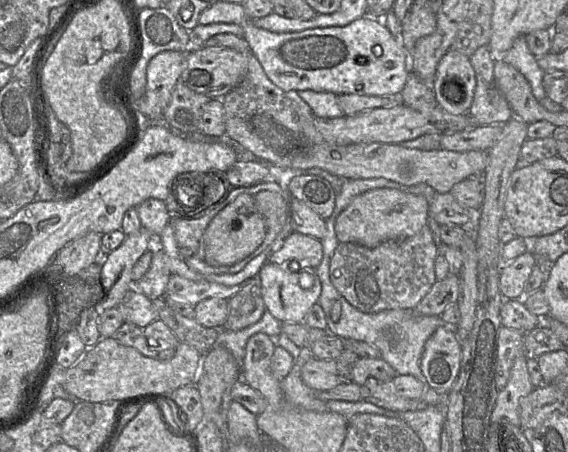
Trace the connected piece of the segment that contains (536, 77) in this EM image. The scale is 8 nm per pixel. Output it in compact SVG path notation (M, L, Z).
M524 36L515 39L512 47L497 56L501 60L515 67L529 82L534 97L540 101L546 97L543 86L544 71L538 66L537 57L529 50Z

